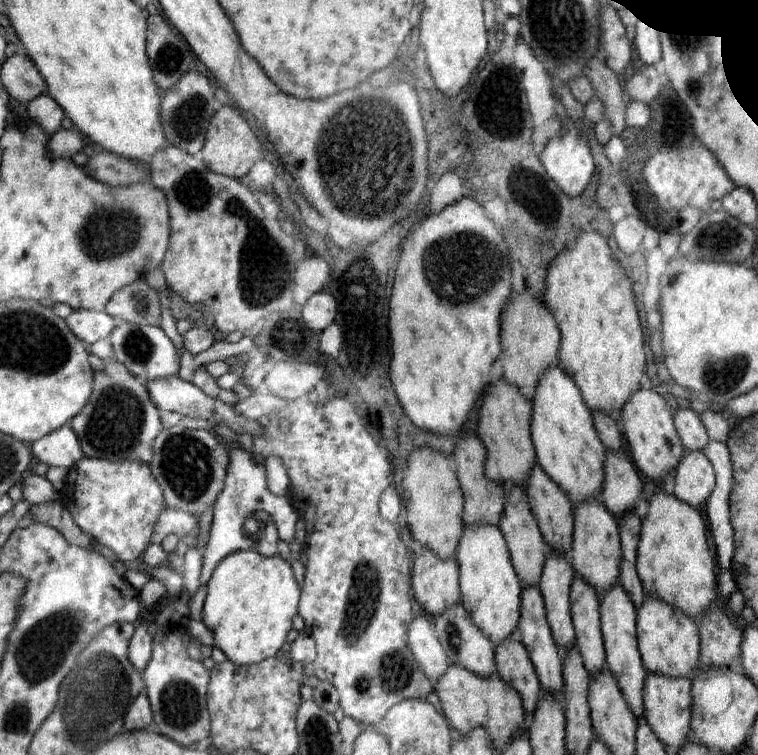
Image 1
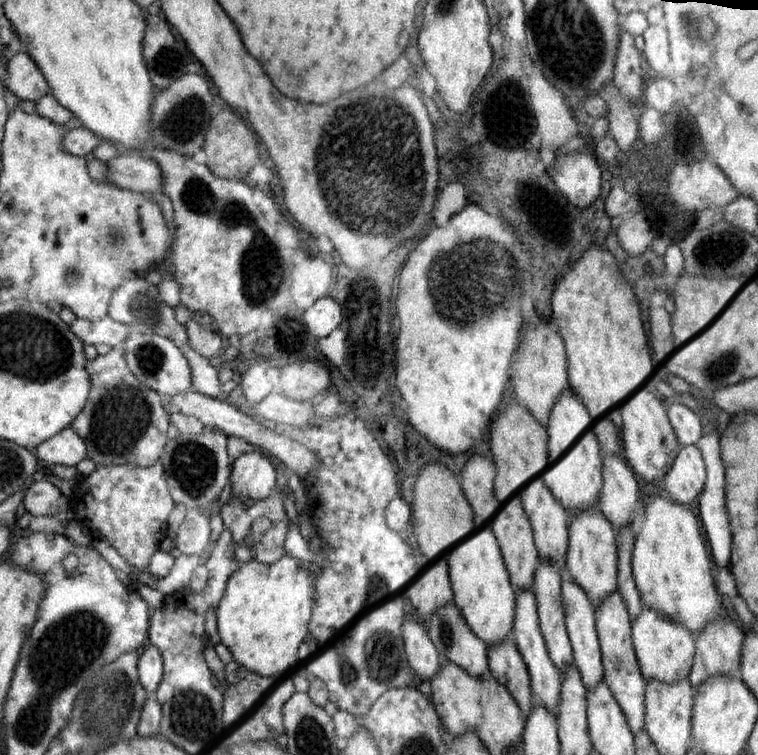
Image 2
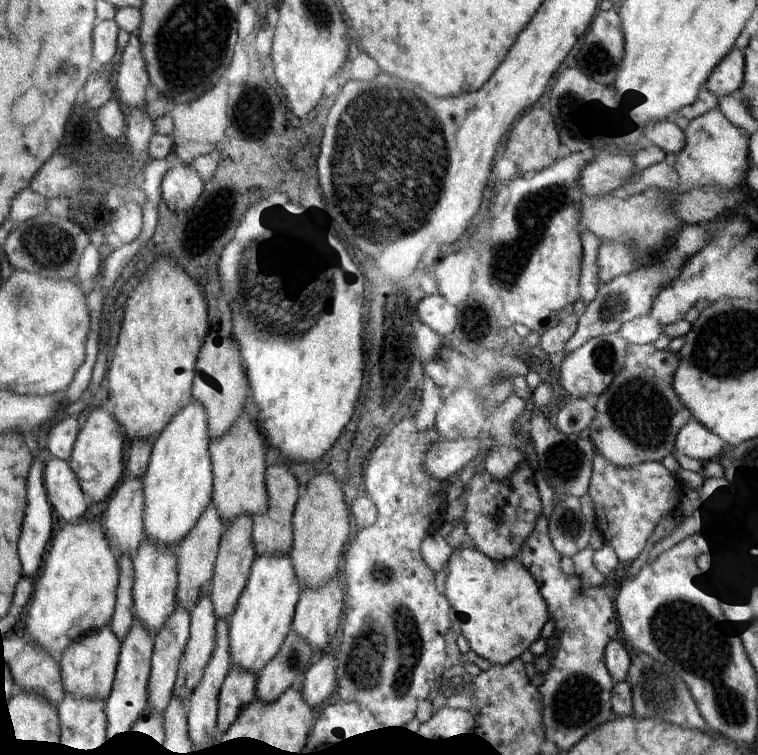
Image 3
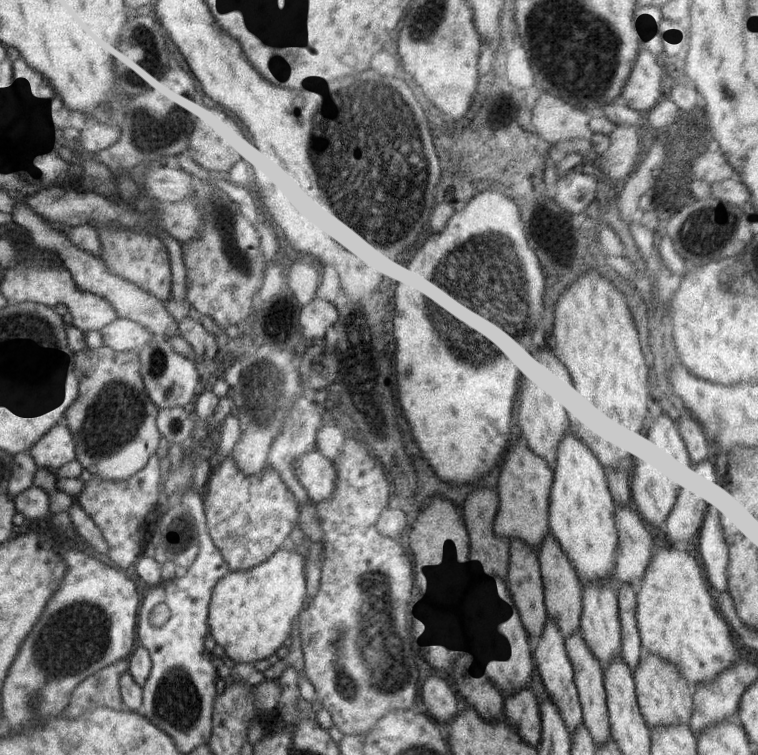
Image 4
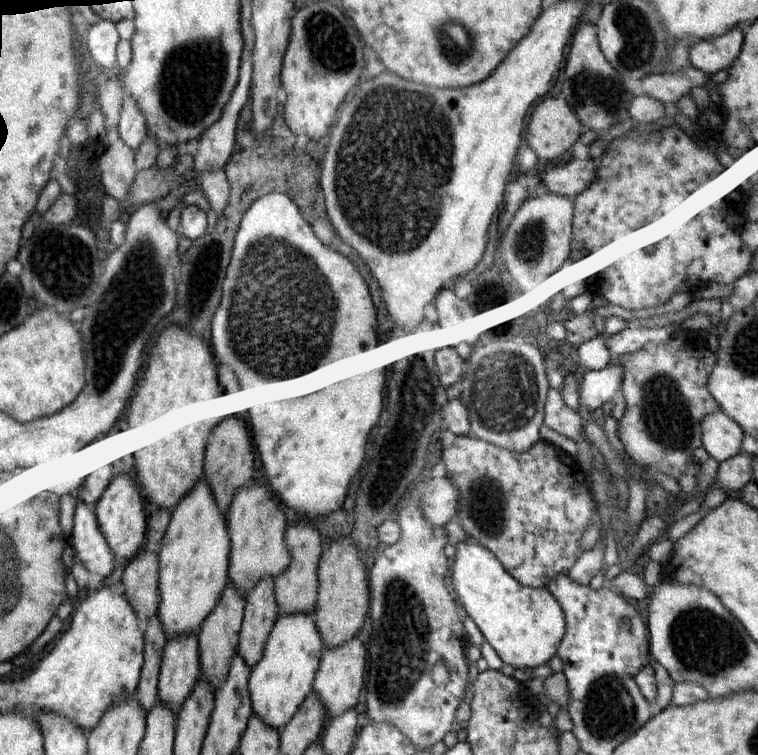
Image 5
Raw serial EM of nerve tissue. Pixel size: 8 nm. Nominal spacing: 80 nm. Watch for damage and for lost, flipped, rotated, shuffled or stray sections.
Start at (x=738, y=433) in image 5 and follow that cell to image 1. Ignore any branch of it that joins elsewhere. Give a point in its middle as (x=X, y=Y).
(x=61, y=448)

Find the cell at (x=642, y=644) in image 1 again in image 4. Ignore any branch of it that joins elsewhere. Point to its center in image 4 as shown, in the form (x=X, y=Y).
(x=664, y=700)

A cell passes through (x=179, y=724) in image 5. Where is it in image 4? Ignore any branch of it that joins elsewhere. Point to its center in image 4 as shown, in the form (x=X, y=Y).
(x=588, y=674)

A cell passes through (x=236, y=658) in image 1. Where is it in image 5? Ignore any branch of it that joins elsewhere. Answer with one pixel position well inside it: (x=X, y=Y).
(x=525, y=625)

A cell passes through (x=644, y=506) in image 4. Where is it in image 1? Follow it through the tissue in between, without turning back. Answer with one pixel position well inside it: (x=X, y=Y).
(x=655, y=450)

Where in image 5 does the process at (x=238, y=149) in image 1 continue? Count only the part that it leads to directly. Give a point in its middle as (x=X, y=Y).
(x=555, y=126)

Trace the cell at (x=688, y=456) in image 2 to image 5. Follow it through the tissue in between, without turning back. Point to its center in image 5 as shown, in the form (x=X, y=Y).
(x=90, y=548)

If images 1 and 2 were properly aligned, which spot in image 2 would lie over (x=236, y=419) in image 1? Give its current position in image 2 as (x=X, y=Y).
(x=240, y=423)

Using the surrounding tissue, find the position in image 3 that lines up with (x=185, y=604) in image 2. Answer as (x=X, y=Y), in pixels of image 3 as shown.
(x=580, y=595)

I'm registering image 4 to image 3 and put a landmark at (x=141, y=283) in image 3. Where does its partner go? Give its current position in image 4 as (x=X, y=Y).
(x=612, y=271)

